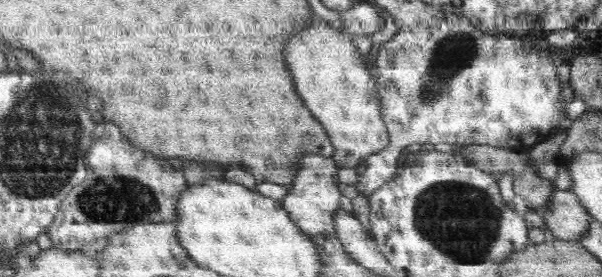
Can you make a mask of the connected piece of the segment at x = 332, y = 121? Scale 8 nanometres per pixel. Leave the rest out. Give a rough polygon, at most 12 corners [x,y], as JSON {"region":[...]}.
{"region":[[319,19],[286,46],[339,169],[389,145],[349,33]]}

